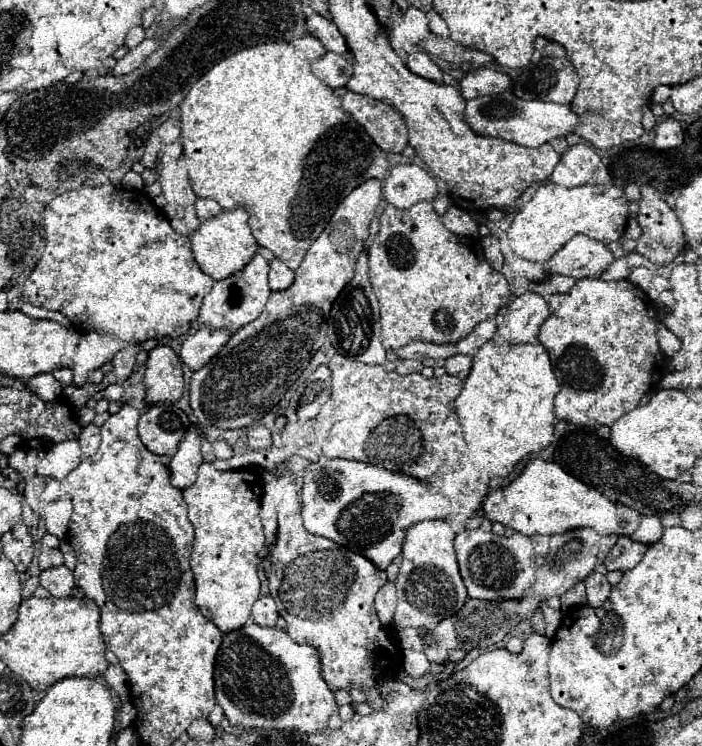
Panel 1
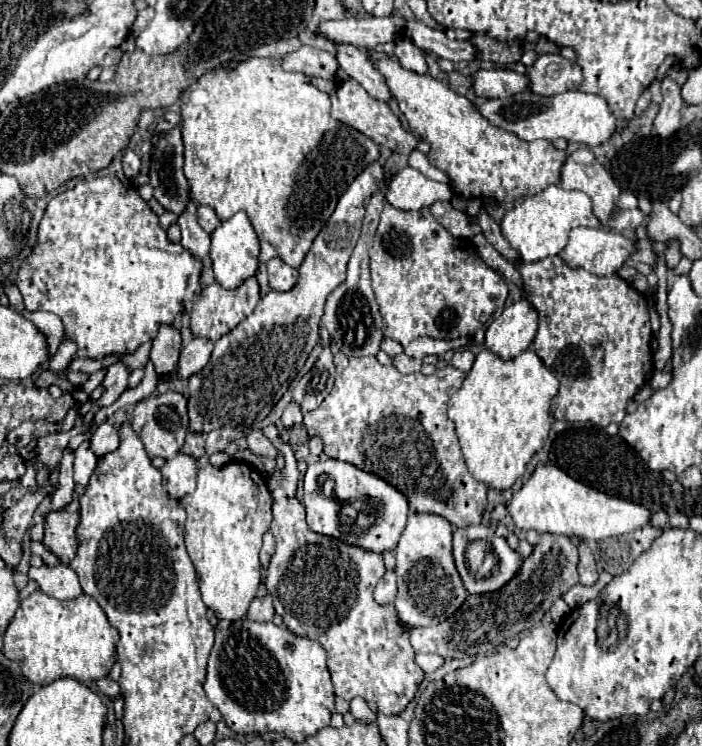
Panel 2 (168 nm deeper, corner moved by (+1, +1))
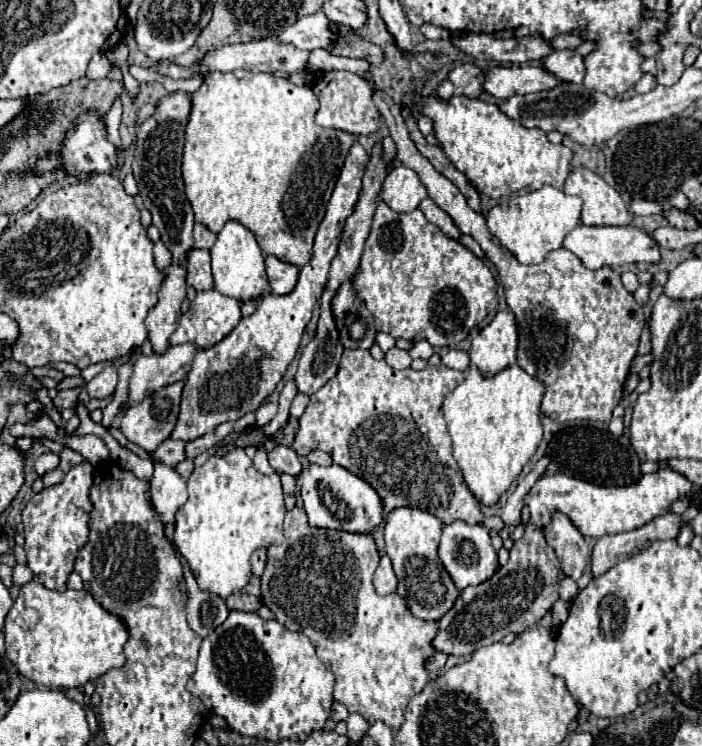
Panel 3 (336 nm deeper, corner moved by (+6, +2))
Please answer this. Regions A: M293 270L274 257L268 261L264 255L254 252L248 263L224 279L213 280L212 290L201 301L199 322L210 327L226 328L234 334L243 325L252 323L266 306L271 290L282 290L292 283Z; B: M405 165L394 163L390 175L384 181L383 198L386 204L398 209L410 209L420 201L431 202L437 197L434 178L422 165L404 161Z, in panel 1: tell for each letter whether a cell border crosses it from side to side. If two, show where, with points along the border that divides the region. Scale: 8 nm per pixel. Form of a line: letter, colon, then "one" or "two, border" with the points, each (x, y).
A: two, border (269, 261), (266, 274), (268, 286), (271, 289)
B: one

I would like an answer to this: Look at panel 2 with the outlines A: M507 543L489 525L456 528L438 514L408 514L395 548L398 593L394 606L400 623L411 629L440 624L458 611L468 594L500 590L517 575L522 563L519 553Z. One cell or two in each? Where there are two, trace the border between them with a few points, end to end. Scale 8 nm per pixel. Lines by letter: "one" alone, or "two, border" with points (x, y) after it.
A: two, border (454, 527), (451, 533), (451, 550), (454, 566), (464, 589), (468, 593)

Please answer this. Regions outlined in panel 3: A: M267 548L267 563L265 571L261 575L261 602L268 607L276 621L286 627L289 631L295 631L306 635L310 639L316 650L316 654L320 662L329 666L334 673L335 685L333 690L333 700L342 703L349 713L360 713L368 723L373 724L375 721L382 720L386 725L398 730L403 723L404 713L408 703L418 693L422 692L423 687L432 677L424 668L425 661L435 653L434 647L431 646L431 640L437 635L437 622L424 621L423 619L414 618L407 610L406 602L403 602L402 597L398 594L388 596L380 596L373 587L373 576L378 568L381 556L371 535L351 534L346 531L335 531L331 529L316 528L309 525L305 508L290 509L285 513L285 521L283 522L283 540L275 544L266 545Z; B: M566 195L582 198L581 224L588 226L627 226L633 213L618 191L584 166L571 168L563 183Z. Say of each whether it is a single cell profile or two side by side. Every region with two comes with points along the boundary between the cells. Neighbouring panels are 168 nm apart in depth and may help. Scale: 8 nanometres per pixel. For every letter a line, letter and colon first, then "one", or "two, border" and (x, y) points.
A: one
B: one

